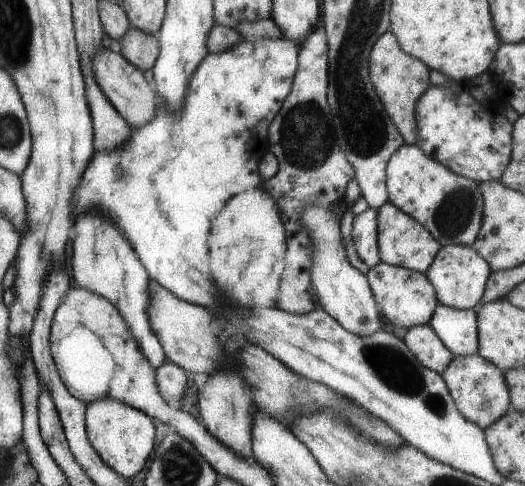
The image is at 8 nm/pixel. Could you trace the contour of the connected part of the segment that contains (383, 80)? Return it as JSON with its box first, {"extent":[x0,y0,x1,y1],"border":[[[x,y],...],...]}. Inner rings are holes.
{"extent":[368,29,430,145],"border":[[[388,29],[386,33],[382,33],[368,55],[368,73],[370,79],[374,83],[374,91],[378,95],[378,99],[382,101],[388,117],[392,119],[392,123],[398,127],[404,145],[414,145],[416,143],[416,123],[414,123],[414,103],[416,99],[424,93],[424,89],[430,87],[430,79],[428,73],[430,69],[420,61],[414,59],[412,55],[406,55],[400,45],[396,35]]]}

